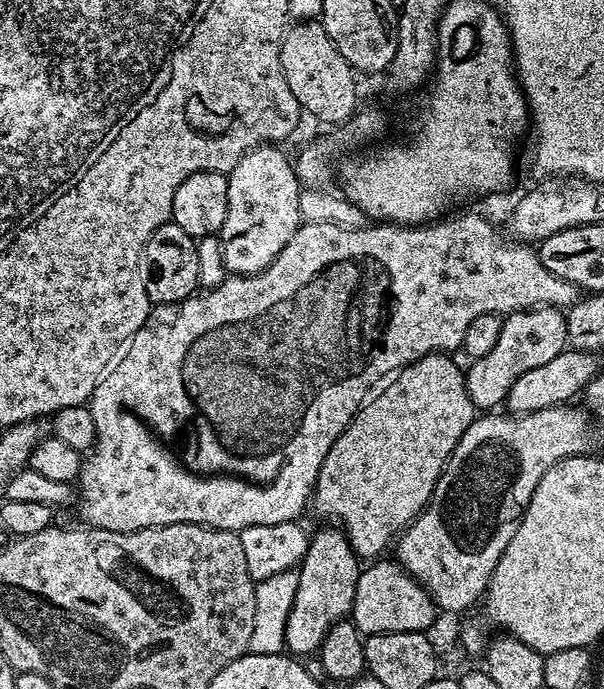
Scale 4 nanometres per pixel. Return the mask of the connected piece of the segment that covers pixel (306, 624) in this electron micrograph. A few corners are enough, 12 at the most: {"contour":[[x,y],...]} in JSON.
{"contour":[[339,527],[311,533],[286,618],[315,653],[351,613],[362,560]]}

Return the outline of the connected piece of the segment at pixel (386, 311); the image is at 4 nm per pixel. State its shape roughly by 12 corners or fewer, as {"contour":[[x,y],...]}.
{"contour":[[476,212],[305,224],[90,401],[92,530],[299,521],[385,378],[581,289]]}

